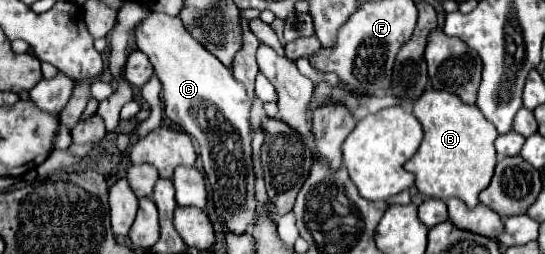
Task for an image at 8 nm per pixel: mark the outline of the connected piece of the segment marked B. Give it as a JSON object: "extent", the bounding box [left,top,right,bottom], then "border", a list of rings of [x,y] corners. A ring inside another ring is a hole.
{"extent":[405,90,497,208],"border":[[[439,90],[425,92],[425,96],[413,104],[413,114],[425,132],[419,152],[405,164],[405,170],[415,174],[417,190],[429,198],[459,198],[469,208],[475,208],[479,202],[477,196],[489,186],[497,164],[493,146],[497,130],[485,120],[477,106],[467,106],[457,96]]]}

